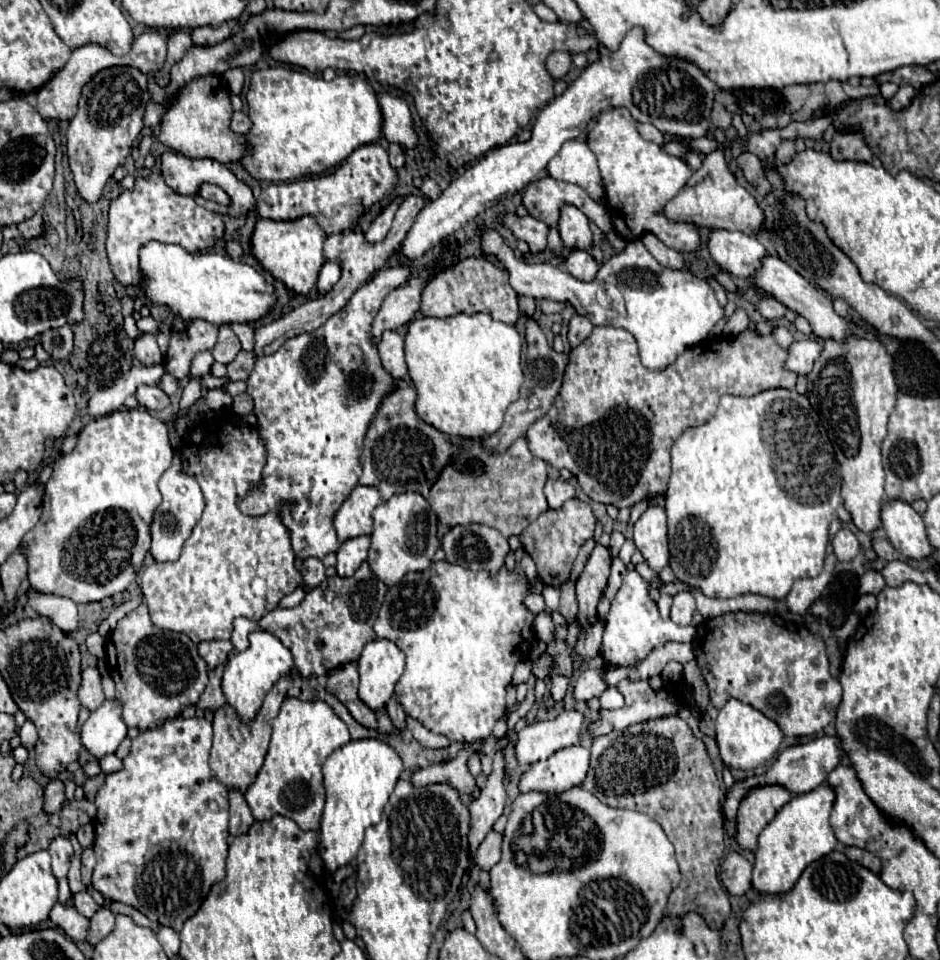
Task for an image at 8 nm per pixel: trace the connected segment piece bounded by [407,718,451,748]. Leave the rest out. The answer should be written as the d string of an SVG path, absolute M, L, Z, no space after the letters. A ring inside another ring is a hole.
M407 718L407 728L411 730L411 734L415 736L415 740L425 746L425 748L447 748L451 742L443 736L443 734L435 734L429 728L425 728L419 720L415 718Z

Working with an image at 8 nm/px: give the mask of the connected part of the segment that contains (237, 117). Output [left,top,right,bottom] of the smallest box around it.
[231,112,251,132]

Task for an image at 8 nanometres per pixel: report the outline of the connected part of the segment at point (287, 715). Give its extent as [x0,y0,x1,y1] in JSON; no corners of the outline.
[245,698,349,830]

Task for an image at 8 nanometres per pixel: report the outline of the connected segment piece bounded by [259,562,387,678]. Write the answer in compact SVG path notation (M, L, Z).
M363 562L351 578L325 578L317 588L305 594L299 606L277 608L265 614L265 618L259 622L271 634L275 634L285 648L291 650L299 676L325 676L339 666L357 662L363 646L375 638L373 624L377 620L385 592L387 586L377 576L373 576L367 562Z

